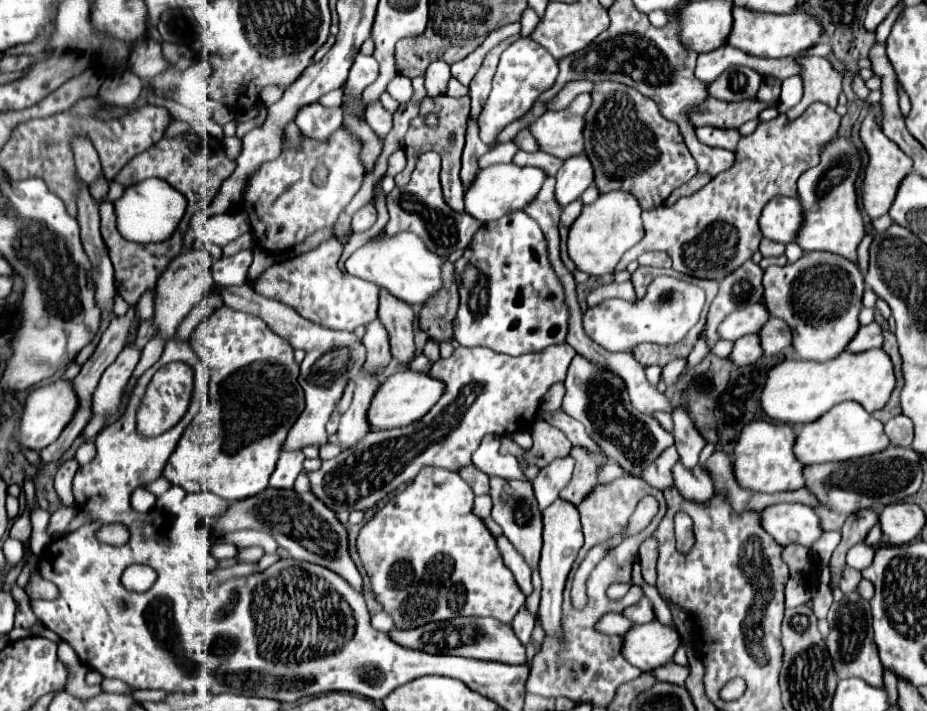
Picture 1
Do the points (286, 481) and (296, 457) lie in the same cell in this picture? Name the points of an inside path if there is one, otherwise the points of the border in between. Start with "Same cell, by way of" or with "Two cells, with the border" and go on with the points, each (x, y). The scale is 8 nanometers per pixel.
Same cell, by way of (287, 481)

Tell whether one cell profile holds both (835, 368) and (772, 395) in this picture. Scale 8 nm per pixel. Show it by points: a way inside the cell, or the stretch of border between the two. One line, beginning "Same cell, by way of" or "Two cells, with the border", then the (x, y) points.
Same cell, by way of (793, 394)

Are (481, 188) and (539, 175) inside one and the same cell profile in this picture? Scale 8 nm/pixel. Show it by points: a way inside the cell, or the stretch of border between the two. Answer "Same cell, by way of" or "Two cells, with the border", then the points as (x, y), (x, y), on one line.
Same cell, by way of (523, 188)

